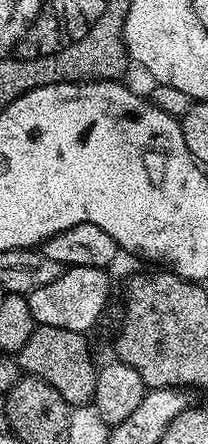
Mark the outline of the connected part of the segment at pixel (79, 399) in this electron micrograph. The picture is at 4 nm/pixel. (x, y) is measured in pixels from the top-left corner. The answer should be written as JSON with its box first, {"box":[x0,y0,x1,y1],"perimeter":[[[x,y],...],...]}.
{"box":[18,325,97,408],"perimeter":[[[37,325],[36,330],[22,344],[18,355],[21,371],[33,378],[46,380],[50,388],[55,388],[58,396],[66,400],[68,405],[79,408],[93,401],[96,397],[97,363],[92,363],[92,354],[88,351],[87,337],[66,328],[50,328]]]}

